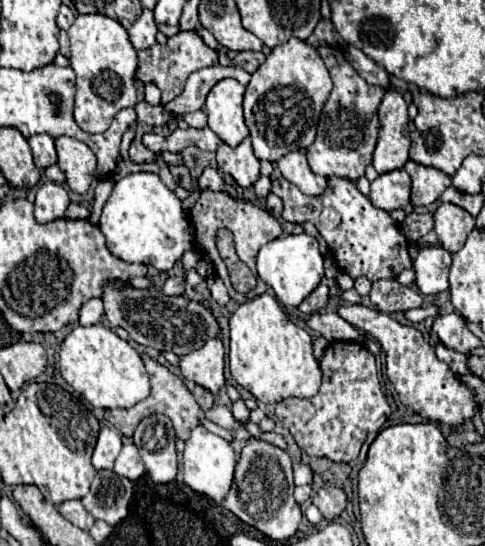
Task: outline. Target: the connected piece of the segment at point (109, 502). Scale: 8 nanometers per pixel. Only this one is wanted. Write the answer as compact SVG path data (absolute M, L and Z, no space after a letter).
M110 469L98 471L88 495L80 501L94 519L102 519L108 525L116 525L129 513L132 499L132 481L116 475Z

